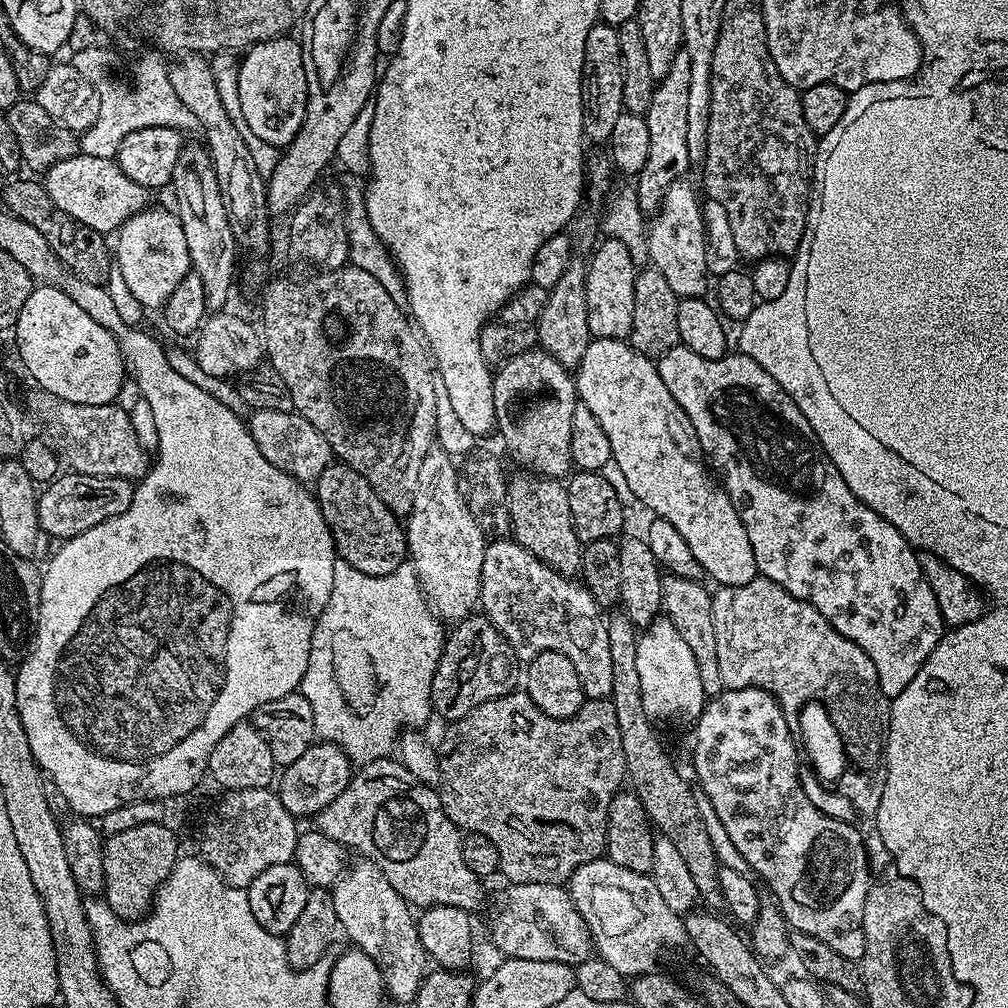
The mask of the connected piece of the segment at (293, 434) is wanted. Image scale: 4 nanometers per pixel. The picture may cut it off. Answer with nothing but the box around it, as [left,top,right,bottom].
[248,409,334,483]

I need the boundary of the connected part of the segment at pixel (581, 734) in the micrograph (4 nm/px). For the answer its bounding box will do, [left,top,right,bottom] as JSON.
[438,690,626,885]

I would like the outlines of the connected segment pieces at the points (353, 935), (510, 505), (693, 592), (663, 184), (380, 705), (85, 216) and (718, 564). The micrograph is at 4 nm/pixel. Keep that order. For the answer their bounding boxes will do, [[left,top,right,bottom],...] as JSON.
[[330,858,430,1001],[506,470,582,577],[662,575,725,698],[634,50,690,214],[298,559,446,765],[42,154,149,234],[574,339,757,588]]

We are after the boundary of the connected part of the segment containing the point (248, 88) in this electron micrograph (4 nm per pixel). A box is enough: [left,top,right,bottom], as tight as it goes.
[238,35,308,146]

